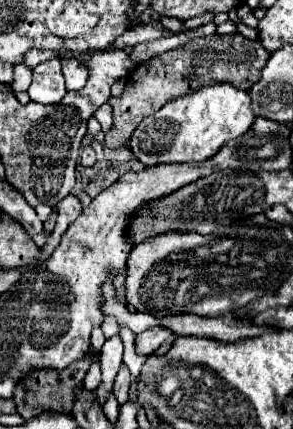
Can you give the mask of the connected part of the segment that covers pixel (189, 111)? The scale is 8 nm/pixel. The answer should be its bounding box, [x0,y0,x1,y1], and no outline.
[129,83,255,167]

